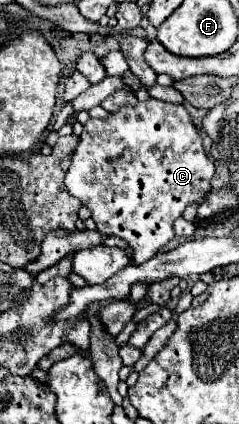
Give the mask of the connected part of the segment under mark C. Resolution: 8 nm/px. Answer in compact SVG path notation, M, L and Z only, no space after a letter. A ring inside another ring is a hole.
M148 100L136 106L124 106L106 120L92 118L84 124L82 140L72 156L72 164L66 172L64 184L68 192L82 200L92 212L92 220L100 234L118 236L132 248L132 264L142 264L150 260L162 246L174 238L172 222L182 216L190 202L196 202L202 194L210 192L210 180L214 176L214 164L208 160L202 138L182 104ZM112 134L122 134L112 148Z

